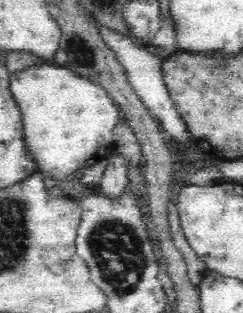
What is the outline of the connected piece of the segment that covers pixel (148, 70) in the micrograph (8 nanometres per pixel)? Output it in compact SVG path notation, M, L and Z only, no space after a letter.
M97 23L97 26L101 29L103 39L105 39L107 44L111 46L111 49L117 53L117 59L123 63L129 84L131 84L133 90L144 102L147 110L153 116L156 116L162 130L165 130L176 142L179 142L179 144L182 144L185 148L189 148L188 142L191 140L191 136L187 132L185 123L180 120L161 76L160 66L165 56L156 53L147 45L135 42L126 36L121 36L101 24Z

